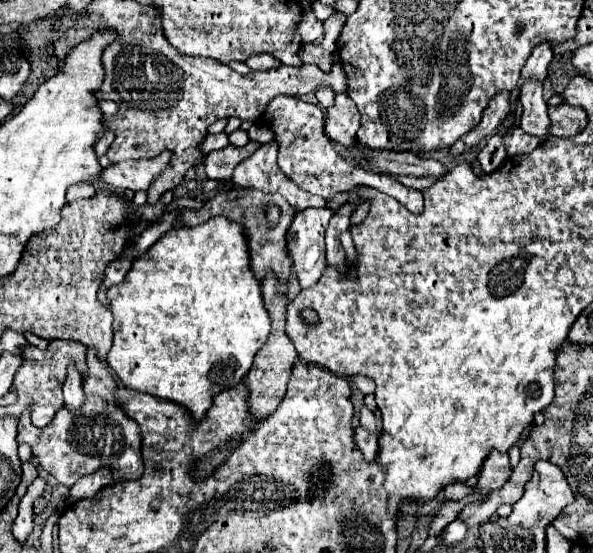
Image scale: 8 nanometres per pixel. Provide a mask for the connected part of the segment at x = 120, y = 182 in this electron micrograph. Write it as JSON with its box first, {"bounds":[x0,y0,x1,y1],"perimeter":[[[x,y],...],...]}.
{"bounds":[98,151,170,191],"perimeter":[[[170,151],[158,155],[156,159],[110,163],[106,169],[100,171],[98,179],[104,181],[112,189],[146,191],[154,179],[154,175],[160,175],[168,167],[168,163],[170,163]]]}

